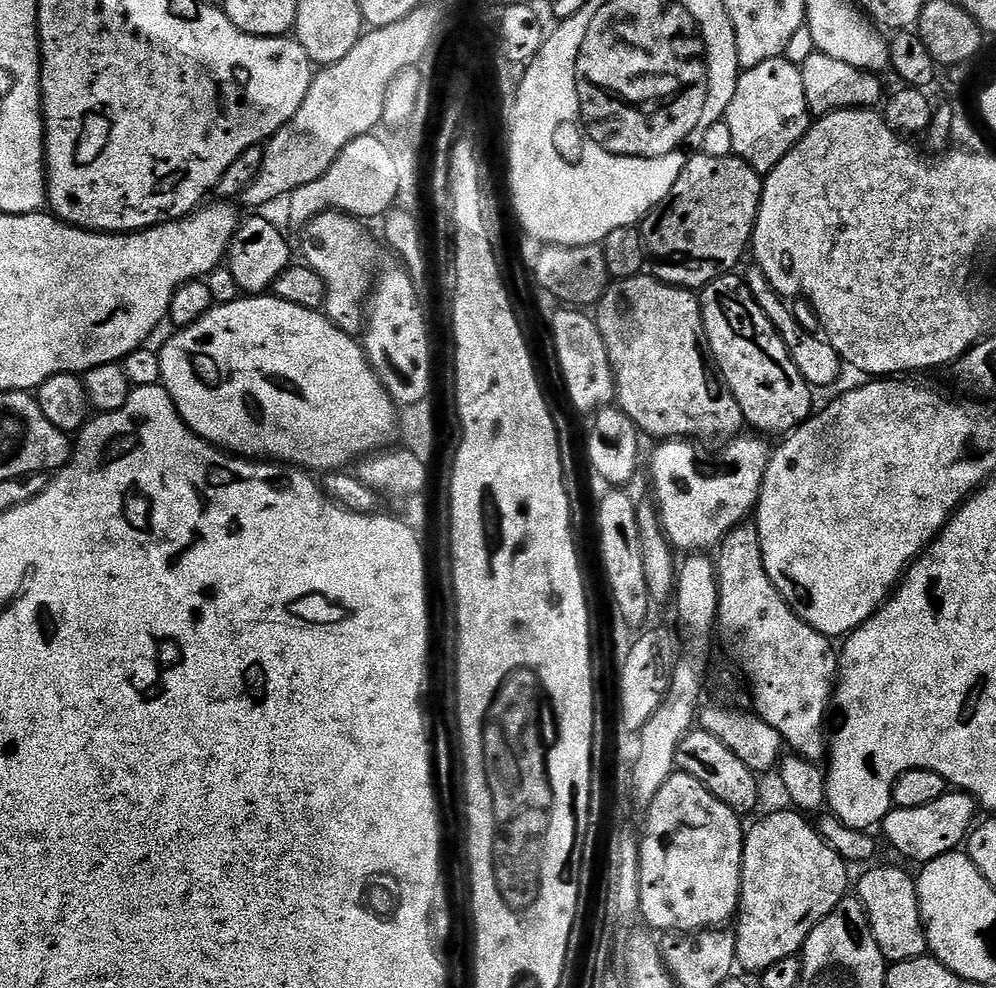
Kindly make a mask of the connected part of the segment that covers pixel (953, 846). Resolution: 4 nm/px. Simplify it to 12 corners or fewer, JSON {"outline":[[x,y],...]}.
{"outline":[[968,792],[893,807],[888,844],[916,866],[957,851],[977,823]]}

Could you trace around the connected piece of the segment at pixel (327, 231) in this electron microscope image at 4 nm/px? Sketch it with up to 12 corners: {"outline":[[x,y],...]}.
{"outline":[[355,215],[299,229],[299,259],[328,292],[322,311],[349,334],[365,323],[376,244]]}

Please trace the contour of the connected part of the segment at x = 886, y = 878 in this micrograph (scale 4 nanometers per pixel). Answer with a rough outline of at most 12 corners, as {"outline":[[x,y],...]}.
{"outline":[[864,870],[854,892],[892,964],[929,951],[913,873]]}

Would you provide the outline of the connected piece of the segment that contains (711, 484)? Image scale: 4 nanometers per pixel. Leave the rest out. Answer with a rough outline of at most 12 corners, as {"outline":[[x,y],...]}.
{"outline":[[672,438],[652,456],[666,538],[707,553],[760,502],[770,447],[727,441],[713,464]]}

